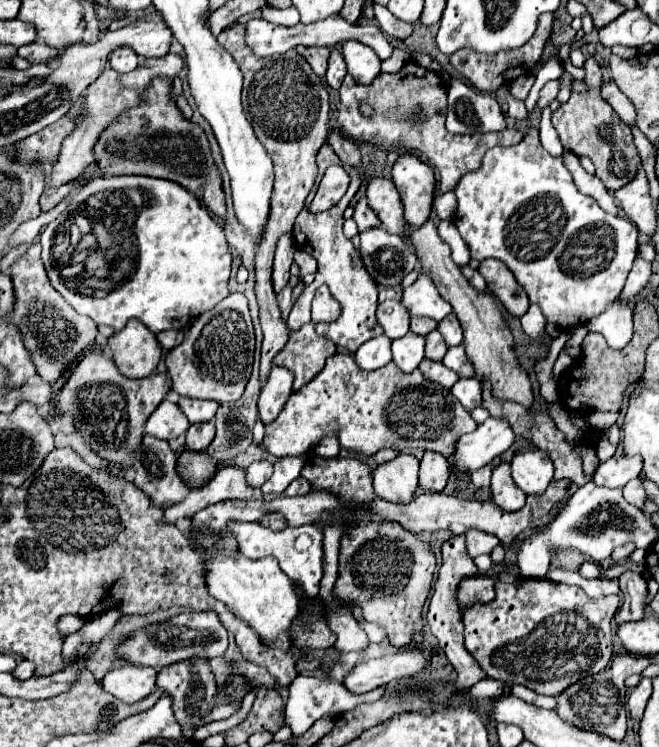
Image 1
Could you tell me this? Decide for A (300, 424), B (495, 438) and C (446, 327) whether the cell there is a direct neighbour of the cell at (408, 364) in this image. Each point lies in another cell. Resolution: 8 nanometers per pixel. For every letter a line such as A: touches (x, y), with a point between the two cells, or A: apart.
A: touches (401, 369)
B: apart
C: apart

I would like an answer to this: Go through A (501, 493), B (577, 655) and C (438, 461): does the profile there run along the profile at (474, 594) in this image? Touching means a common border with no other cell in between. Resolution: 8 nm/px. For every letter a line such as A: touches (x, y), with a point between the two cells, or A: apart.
A: apart
B: touches (482, 601)
C: apart

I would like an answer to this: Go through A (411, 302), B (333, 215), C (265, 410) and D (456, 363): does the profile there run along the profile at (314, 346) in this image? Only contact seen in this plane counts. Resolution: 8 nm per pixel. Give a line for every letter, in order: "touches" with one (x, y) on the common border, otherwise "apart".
A: apart
B: touches (324, 336)
C: touches (287, 370)
D: apart

